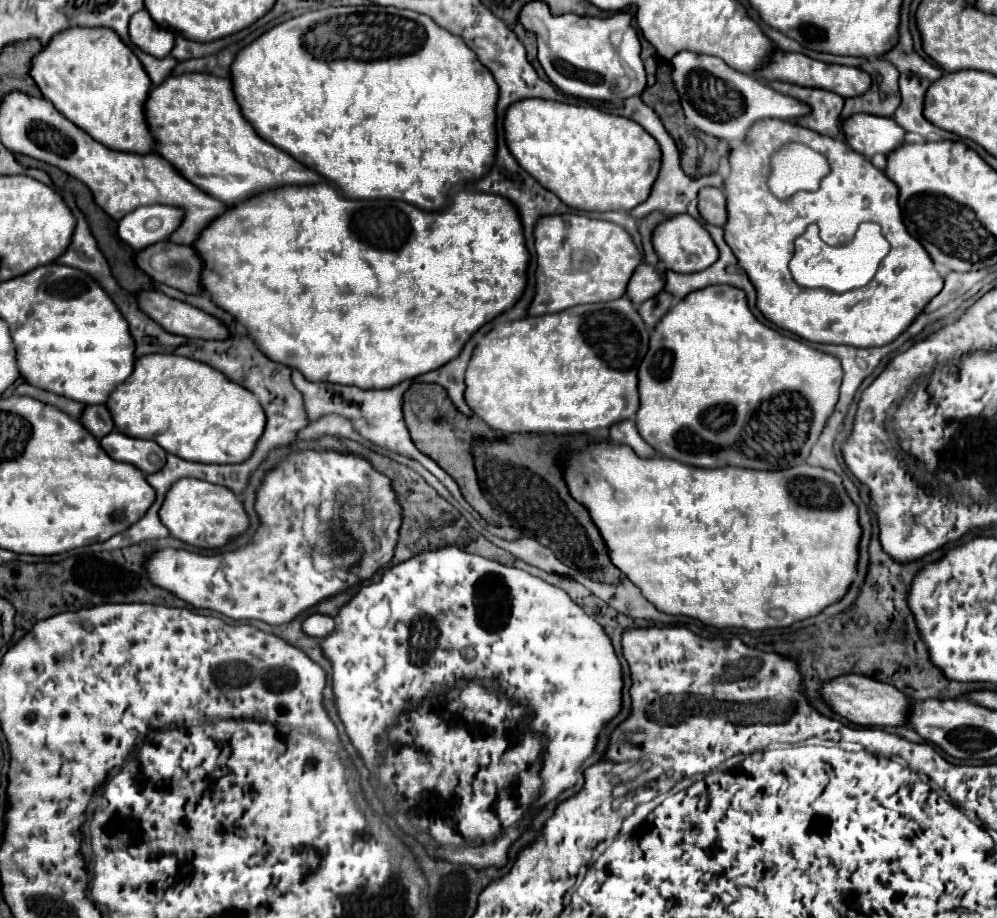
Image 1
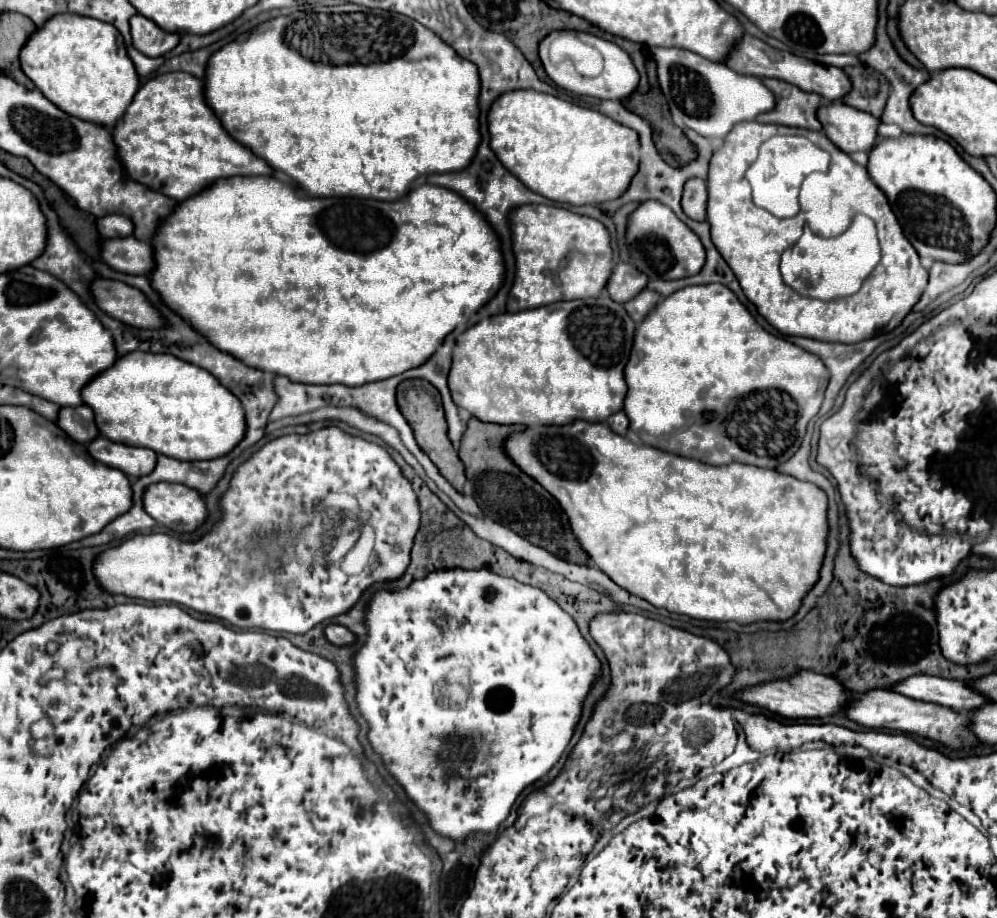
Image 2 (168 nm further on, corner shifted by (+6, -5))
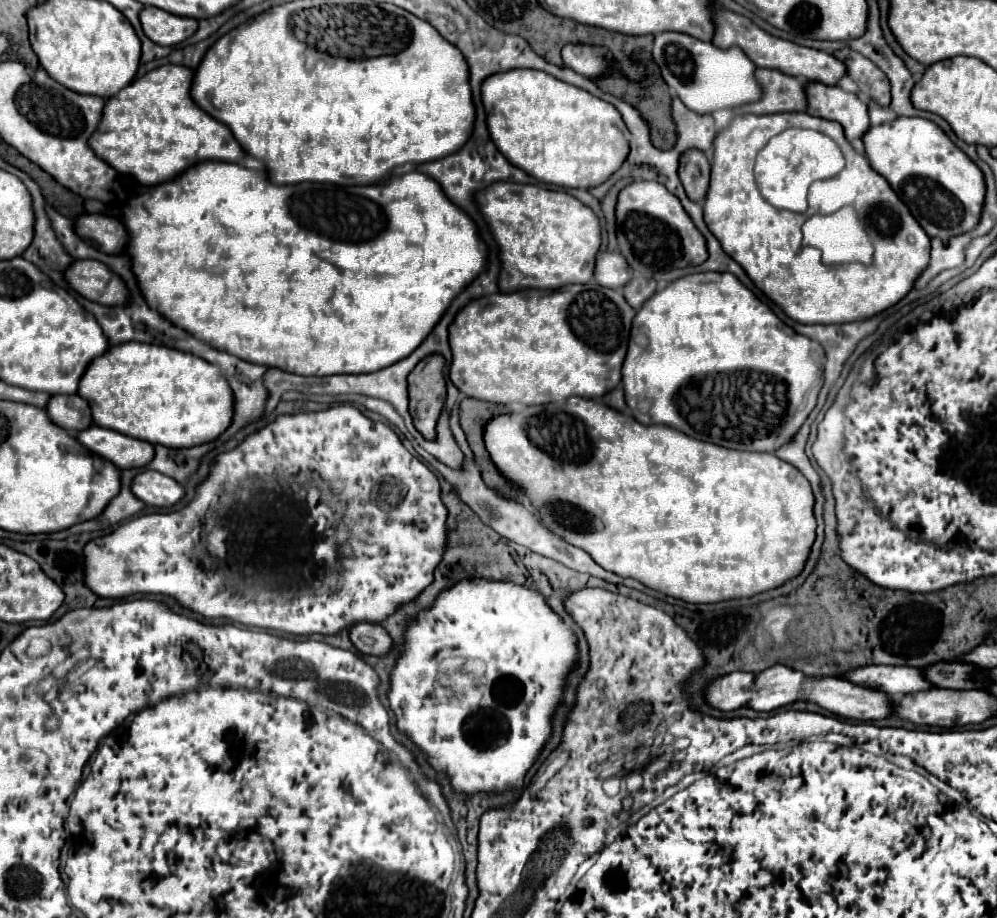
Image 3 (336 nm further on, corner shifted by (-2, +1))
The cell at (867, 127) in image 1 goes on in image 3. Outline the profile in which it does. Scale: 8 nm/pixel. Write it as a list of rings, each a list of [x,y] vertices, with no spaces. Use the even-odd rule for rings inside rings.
[[[810,84],[806,86],[808,94],[808,114],[836,120],[848,140],[862,138],[870,128],[868,106],[852,92],[844,92],[840,86]]]

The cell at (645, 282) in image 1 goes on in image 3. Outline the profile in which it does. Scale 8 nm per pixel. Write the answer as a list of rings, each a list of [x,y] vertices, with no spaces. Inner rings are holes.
[[[600,252],[594,280],[606,288],[622,290],[634,276],[634,270],[628,266],[626,258],[618,252]]]

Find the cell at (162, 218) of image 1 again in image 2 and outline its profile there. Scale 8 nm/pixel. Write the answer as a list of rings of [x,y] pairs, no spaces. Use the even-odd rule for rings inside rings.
[[[102,216],[102,220],[96,220],[96,228],[100,232],[102,238],[124,238],[124,236],[132,236],[134,226],[130,222],[130,218],[126,216]]]

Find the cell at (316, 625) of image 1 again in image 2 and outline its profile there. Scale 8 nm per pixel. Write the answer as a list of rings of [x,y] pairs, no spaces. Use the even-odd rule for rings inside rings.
[[[330,624],[326,628],[326,638],[334,644],[334,646],[348,646],[348,644],[354,644],[356,642],[356,636],[344,628],[344,626],[338,626],[338,624]]]

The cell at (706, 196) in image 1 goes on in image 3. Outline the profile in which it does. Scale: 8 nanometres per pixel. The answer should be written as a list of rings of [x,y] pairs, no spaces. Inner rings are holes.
[[[688,150],[680,160],[680,180],[692,202],[702,204],[710,182],[710,162],[704,152]]]

